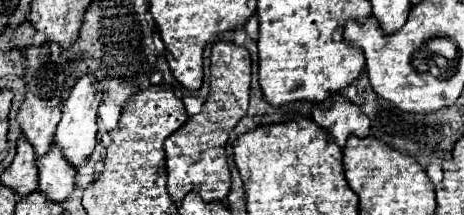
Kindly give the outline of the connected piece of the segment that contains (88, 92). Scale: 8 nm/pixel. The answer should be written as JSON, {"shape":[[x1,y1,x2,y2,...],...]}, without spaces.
{"shape":[[81,76,73,90,69,92,69,98,63,102,63,116,55,130,55,144,61,148,61,154,73,168,81,168,87,164,95,144,97,144,97,106,101,102,101,88,95,84,93,76]]}

